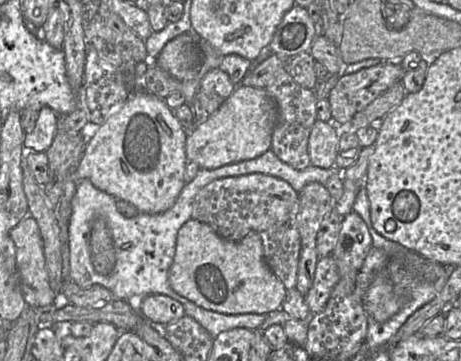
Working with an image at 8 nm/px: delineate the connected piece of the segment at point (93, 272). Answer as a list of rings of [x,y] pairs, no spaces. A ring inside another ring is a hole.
[[[269,149],[252,160],[211,170],[200,169],[195,178],[184,185],[175,204],[169,210],[156,215],[139,213],[133,218],[125,218],[117,210],[114,197],[96,188],[90,180],[82,179],[77,183],[71,200],[68,229],[70,278],[81,288],[99,284],[109,289],[115,298],[130,301],[132,304],[146,295],[167,295],[182,303],[185,314],[199,322],[214,339],[219,333],[236,327],[257,330],[267,318],[267,314],[225,314],[207,310],[178,294],[169,283],[169,270],[176,251],[178,232],[188,220],[192,219],[193,200],[203,187],[215,180],[253,173],[282,179],[299,193],[310,182],[316,181],[325,186],[335,169],[337,168],[325,169],[310,165],[297,170],[278,159]]]

